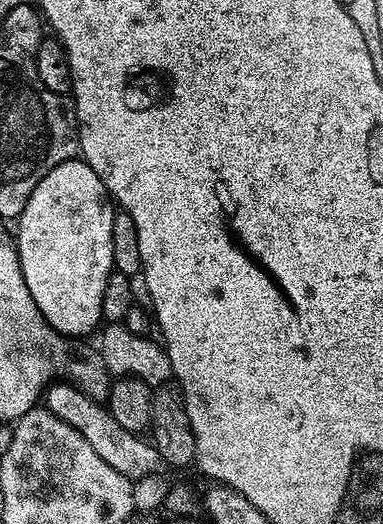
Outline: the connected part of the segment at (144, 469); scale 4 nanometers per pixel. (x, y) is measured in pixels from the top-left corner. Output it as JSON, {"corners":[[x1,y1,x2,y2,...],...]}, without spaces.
{"corners":[[65,381,51,382,44,391,44,406,53,415,60,417,60,421,72,425,72,429,76,429,76,433,80,433,80,437,84,437,92,449,96,449,96,454,108,461,116,473,120,473,120,477,137,481,157,476,160,469,163,470,162,458,153,442,146,440,145,443,141,434,124,429,124,425,120,425,120,421,116,421,116,417,112,417,103,404,89,399,79,387]]}

